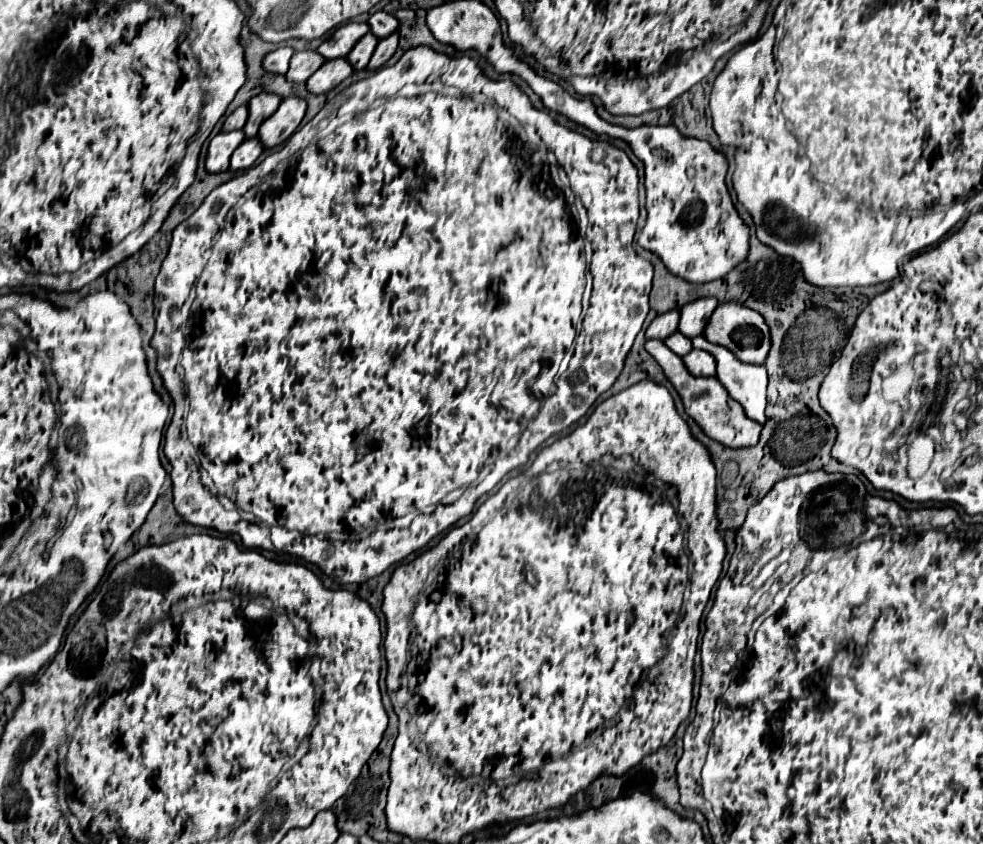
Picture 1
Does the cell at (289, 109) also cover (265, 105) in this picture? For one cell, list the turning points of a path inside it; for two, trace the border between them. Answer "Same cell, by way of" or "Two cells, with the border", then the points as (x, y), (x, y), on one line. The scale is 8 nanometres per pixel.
Two cells, with the border (258, 136), (260, 126), (269, 117), (271, 117), (271, 115), (273, 115), (275, 111), (277, 111), (279, 105), (281, 104), (281, 101), (284, 98)

